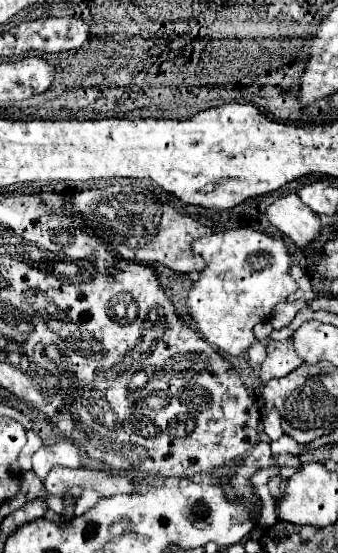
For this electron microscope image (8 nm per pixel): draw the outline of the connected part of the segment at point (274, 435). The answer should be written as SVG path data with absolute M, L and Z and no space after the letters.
M273 409L269 411L265 417L263 417L263 429L265 433L275 441L283 435L283 429L281 429L281 421L279 421L279 413Z

